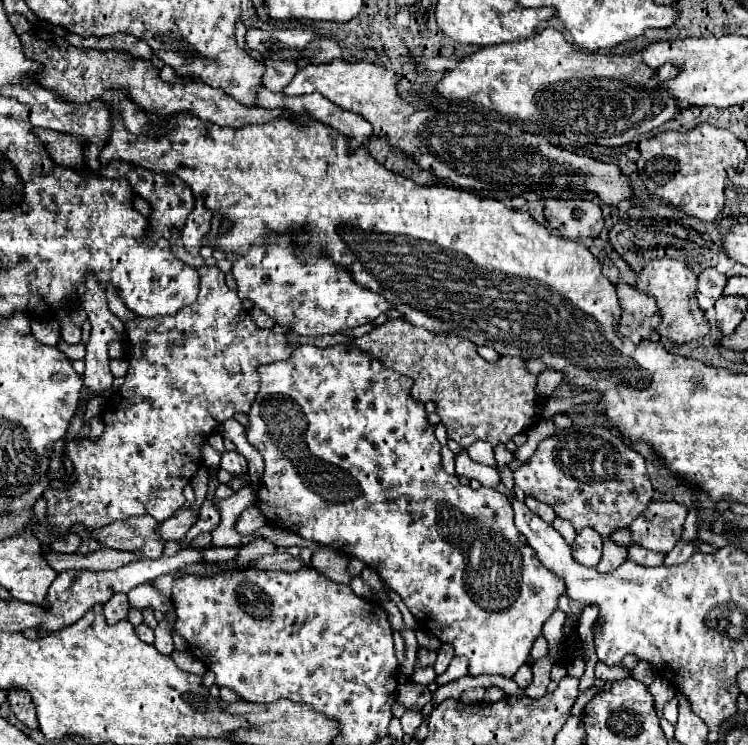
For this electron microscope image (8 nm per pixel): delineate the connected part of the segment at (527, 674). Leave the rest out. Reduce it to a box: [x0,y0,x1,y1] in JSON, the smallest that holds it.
[514,664,532,688]

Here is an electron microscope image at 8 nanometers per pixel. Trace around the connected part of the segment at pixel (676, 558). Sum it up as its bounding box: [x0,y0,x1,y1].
[664,542,696,566]

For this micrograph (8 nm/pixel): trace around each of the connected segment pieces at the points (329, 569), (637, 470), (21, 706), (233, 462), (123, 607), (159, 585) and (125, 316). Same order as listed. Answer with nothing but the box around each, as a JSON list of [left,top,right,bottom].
[[312,548,352,584],[514,426,654,538],[8,692,38,728],[220,450,248,474],[104,594,130,624],[152,574,176,596],[106,292,136,322]]

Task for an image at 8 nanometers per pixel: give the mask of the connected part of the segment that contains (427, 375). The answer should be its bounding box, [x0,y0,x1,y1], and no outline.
[350,318,538,448]

